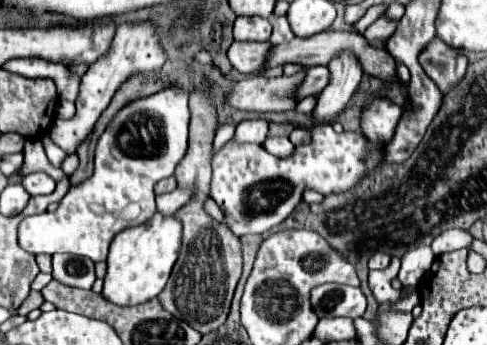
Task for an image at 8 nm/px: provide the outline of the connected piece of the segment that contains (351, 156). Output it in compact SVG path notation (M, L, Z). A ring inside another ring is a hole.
M332 125L314 127L312 143L296 147L288 159L272 157L260 145L238 145L228 141L212 157L210 197L224 211L224 225L236 235L266 233L280 225L300 203L304 189L316 189L322 195L348 191L382 163L384 147L366 141L358 133L336 133Z

